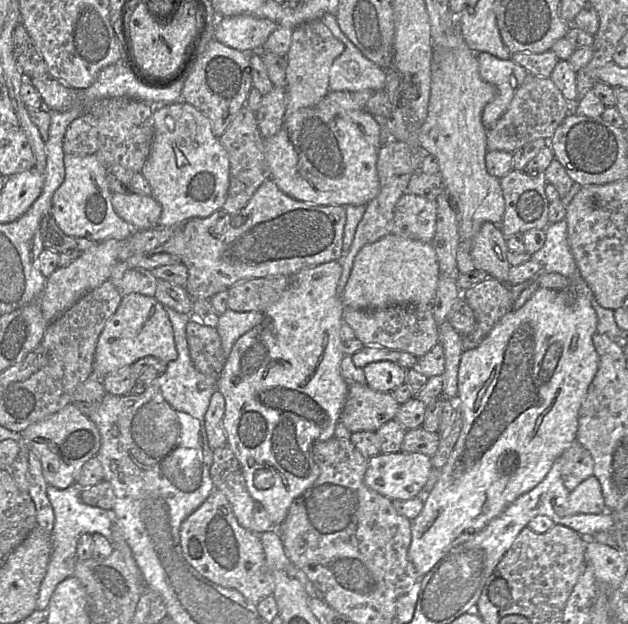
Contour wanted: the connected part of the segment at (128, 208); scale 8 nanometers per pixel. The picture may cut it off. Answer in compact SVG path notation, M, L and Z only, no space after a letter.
M113 193L111 202L116 214L127 222L133 231L149 230L157 226L161 206L151 195Z

